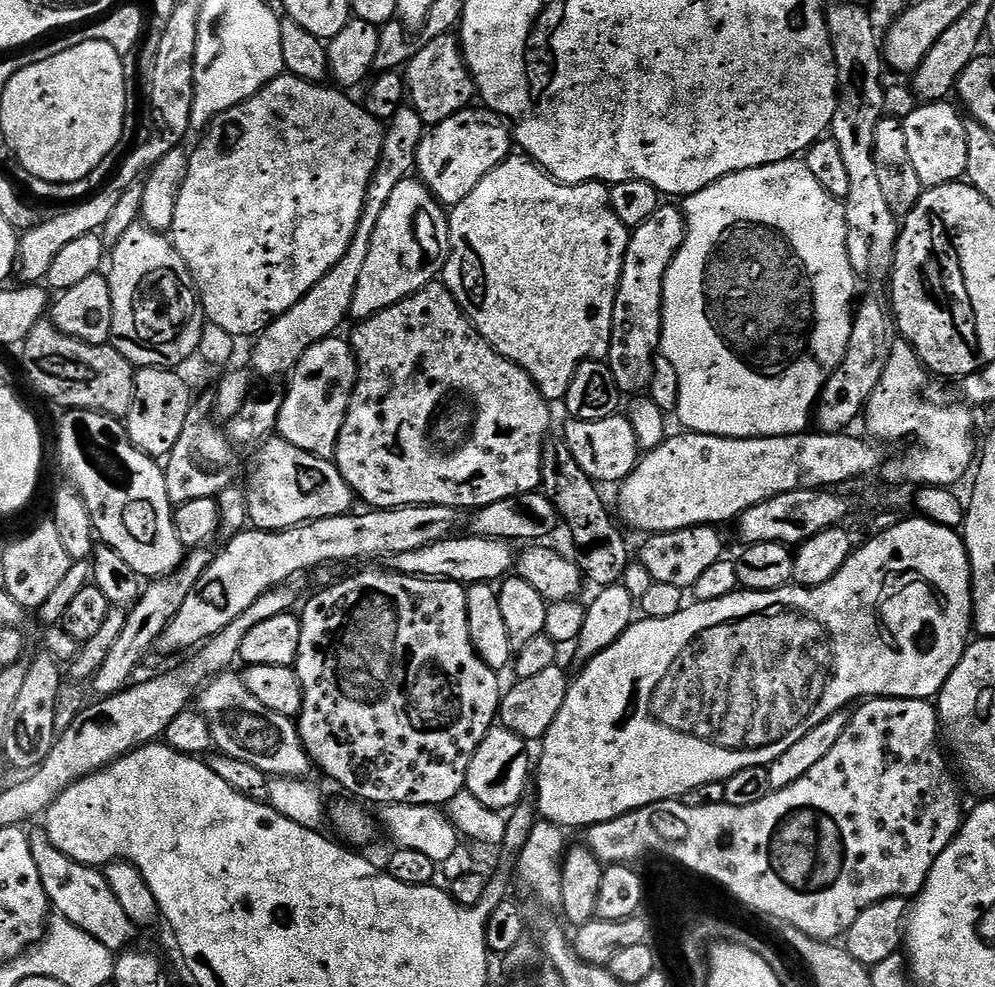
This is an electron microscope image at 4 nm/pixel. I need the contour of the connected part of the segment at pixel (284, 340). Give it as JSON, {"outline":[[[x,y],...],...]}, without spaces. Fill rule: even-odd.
{"outline":[[[405,106],[399,108],[387,121],[382,154],[378,166],[374,170],[374,178],[368,187],[366,202],[362,210],[362,218],[358,222],[358,230],[338,266],[326,274],[301,300],[294,302],[286,314],[276,320],[271,320],[263,332],[255,337],[256,345],[252,348],[252,368],[260,376],[287,377],[296,364],[318,342],[335,337],[336,332],[344,324],[344,319],[349,319],[354,302],[354,290],[358,290],[358,278],[362,275],[362,266],[366,262],[366,254],[370,254],[370,238],[374,234],[374,226],[378,226],[378,214],[390,202],[390,194],[394,194],[394,186],[398,182],[409,179],[416,167],[418,146],[422,142],[426,131],[424,119],[416,113],[415,108]]]}

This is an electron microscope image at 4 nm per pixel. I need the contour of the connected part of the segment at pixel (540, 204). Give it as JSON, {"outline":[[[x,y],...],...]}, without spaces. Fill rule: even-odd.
{"outline":[[[512,154],[494,170],[490,170],[490,174],[486,174],[486,178],[482,178],[482,182],[478,182],[478,186],[474,186],[470,194],[466,194],[461,204],[451,209],[448,217],[448,261],[444,264],[442,283],[452,291],[452,297],[458,302],[460,309],[490,347],[526,370],[526,374],[530,374],[530,378],[540,387],[545,400],[560,402],[570,390],[570,382],[578,366],[587,360],[603,361],[610,350],[614,302],[622,278],[622,262],[626,258],[629,235],[629,228],[618,218],[618,214],[614,214],[609,185],[602,184],[599,180],[585,184],[559,184],[527,155]]]}

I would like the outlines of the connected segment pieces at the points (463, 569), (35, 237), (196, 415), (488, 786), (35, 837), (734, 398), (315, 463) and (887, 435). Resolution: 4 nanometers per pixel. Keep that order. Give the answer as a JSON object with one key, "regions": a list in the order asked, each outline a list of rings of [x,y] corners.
{"regions":[[[[453,534],[447,540],[439,540],[430,546],[422,546],[422,550],[406,550],[404,554],[387,557],[386,564],[393,572],[401,572],[404,576],[422,576],[426,580],[453,580],[465,586],[469,584],[486,584],[500,582],[513,571],[518,555],[517,549],[509,541],[482,538],[471,534]]],[[[108,184],[101,192],[99,190],[93,191],[87,198],[65,207],[68,208],[65,212],[60,212],[57,216],[50,217],[49,220],[41,219],[34,227],[27,229],[19,237],[20,245],[16,251],[18,276],[20,272],[21,278],[24,279],[21,281],[28,286],[39,285],[48,275],[54,254],[58,254],[69,242],[74,242],[74,238],[82,238],[91,232],[99,233],[110,214],[113,213],[121,189],[120,184]]],[[[200,402],[193,403],[190,414],[186,418],[186,426],[182,426],[182,434],[178,438],[178,442],[174,446],[174,450],[168,453],[166,463],[163,465],[164,477],[166,478],[166,490],[170,494],[173,505],[179,506],[197,500],[198,498],[206,498],[207,496],[219,497],[222,489],[229,487],[233,483],[232,467],[236,464],[237,453],[234,451],[234,445],[227,435],[215,424],[215,419],[208,420],[208,412],[210,416],[210,408]]],[[[493,726],[482,738],[478,750],[468,767],[466,790],[478,798],[490,810],[504,814],[525,799],[524,790],[529,789],[530,773],[534,768],[533,757],[528,757],[529,741],[499,726]]],[[[31,831],[29,840],[34,863],[38,866],[38,878],[42,878],[42,890],[46,890],[46,898],[55,915],[66,918],[66,922],[74,922],[74,926],[78,926],[78,930],[86,930],[90,938],[98,938],[98,942],[102,942],[102,946],[106,946],[106,950],[113,954],[125,951],[138,929],[123,912],[103,871],[90,864],[80,864],[74,858],[62,854],[62,850],[58,850],[58,846],[54,846],[52,839],[43,831]]],[[[793,158],[724,176],[692,196],[683,197],[682,211],[688,229],[664,279],[664,321],[660,335],[660,352],[678,374],[678,406],[675,415],[680,416],[683,427],[689,432],[739,440],[755,436],[785,436],[805,431],[813,419],[824,383],[842,362],[850,342],[858,272],[850,262],[846,246],[848,231],[844,204],[822,190],[822,182],[818,182],[818,178],[810,174],[803,159]]],[[[279,434],[273,435],[267,442],[261,443],[255,449],[256,461],[253,462],[253,472],[248,476],[248,518],[253,529],[262,532],[281,532],[299,524],[309,524],[318,518],[334,518],[347,516],[353,511],[352,488],[342,478],[332,460],[323,460],[314,454],[306,454],[306,450],[298,450],[298,446],[290,446]]],[[[902,338],[897,339],[892,345],[886,370],[882,370],[882,378],[862,413],[863,423],[868,423],[867,435],[873,441],[904,440],[907,436],[916,440],[916,445],[905,456],[883,465],[882,473],[892,486],[916,484],[951,489],[967,474],[968,467],[970,472],[977,459],[978,442],[976,446],[976,440],[972,437],[973,409],[963,403],[931,404],[924,397],[924,383],[928,379],[930,373],[915,350]]]]}

